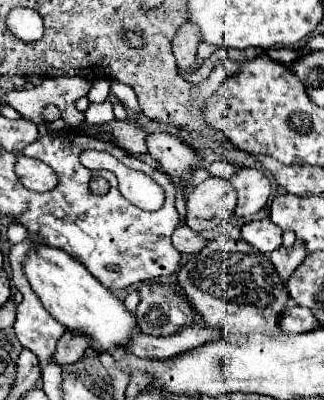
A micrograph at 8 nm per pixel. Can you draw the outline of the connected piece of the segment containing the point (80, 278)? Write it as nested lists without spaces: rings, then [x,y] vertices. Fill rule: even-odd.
[[[38,245],[28,251],[22,269],[46,311],[64,327],[68,327],[68,331],[76,329],[86,333],[92,339],[94,349],[110,351],[112,347],[124,345],[134,335],[134,329],[138,327],[136,317],[126,311],[124,303],[118,301],[108,289],[104,289],[82,263],[78,263],[62,249]]]

